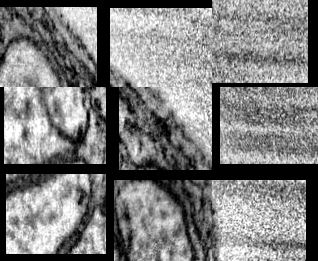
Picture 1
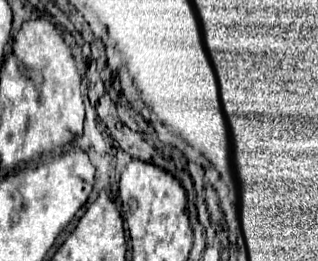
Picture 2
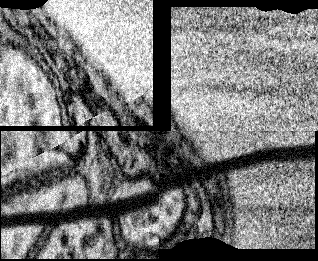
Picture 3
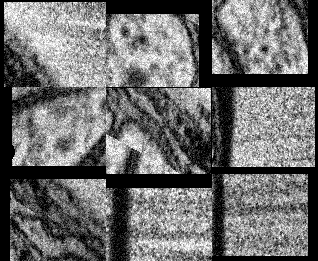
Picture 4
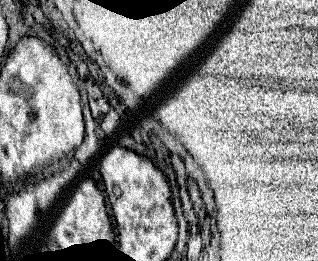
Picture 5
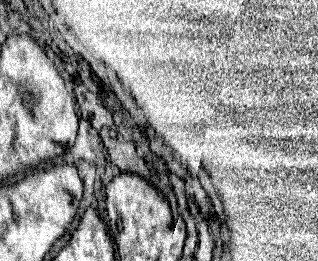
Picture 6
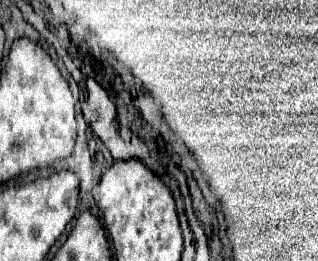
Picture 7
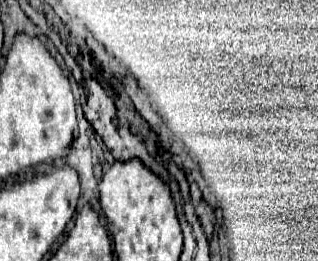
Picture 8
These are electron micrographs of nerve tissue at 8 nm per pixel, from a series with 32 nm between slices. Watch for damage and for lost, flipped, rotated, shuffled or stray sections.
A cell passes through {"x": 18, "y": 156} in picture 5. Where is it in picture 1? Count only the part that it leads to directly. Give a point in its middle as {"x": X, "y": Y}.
{"x": 40, "y": 109}

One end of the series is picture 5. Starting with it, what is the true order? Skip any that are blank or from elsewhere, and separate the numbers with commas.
5, 2, 6, 1, 3, 8, 7, 4

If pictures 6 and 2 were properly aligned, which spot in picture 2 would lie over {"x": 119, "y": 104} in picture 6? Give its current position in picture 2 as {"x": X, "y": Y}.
{"x": 123, "y": 94}

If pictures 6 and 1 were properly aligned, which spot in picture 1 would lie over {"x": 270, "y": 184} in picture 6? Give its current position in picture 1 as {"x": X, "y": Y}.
{"x": 259, "y": 193}

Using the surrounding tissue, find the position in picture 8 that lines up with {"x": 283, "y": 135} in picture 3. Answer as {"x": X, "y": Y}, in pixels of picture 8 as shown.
{"x": 277, "y": 137}

